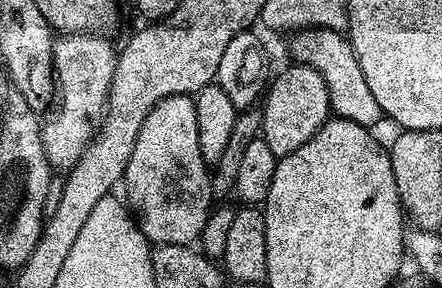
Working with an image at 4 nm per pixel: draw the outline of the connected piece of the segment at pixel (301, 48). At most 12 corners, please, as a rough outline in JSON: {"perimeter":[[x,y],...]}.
{"perimeter":[[339,31],[293,34],[293,60],[318,69],[331,114],[369,129],[382,119]]}

